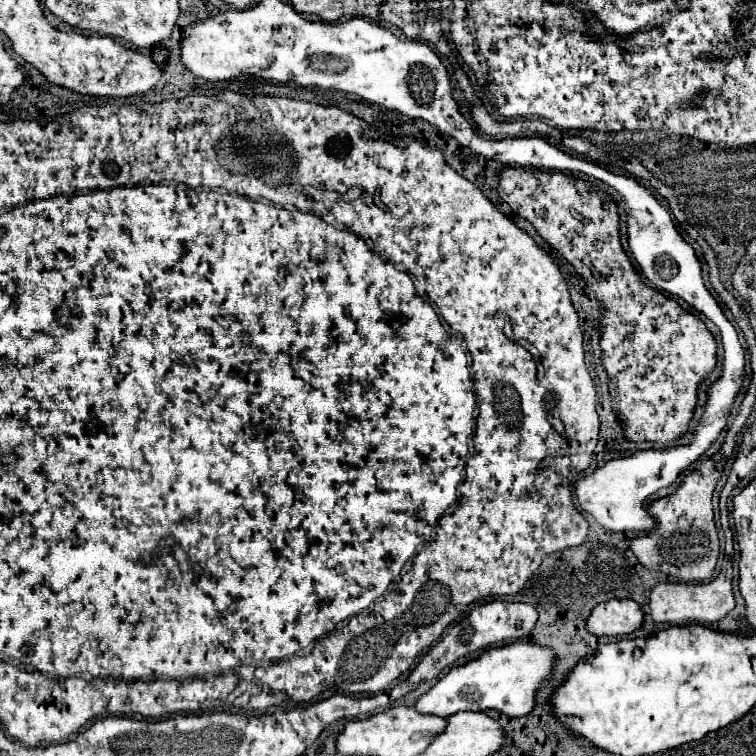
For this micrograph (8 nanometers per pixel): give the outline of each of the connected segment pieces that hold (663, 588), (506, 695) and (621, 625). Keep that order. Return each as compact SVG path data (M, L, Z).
M722 567L715 580L709 584L673 584L673 582L661 582L657 584L649 594L649 608L651 618L655 624L669 624L669 626L709 626L719 622L729 610L735 608L735 598L732 590L733 569Z
M523 642L485 650L479 658L451 668L415 702L413 708L421 714L435 714L441 718L447 718L459 710L497 710L505 716L525 716L535 706L535 690L551 674L553 656L555 654L543 646Z
M607 600L593 608L587 630L595 636L627 636L643 622L643 610L633 600Z

